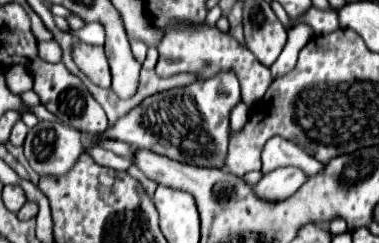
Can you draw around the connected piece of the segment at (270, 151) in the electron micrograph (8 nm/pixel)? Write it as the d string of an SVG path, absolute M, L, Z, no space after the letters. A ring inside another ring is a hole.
M274 136L262 148L262 172L268 174L270 170L276 170L280 166L298 166L308 176L318 174L324 168L324 164L308 156L302 148L298 148L290 140Z

